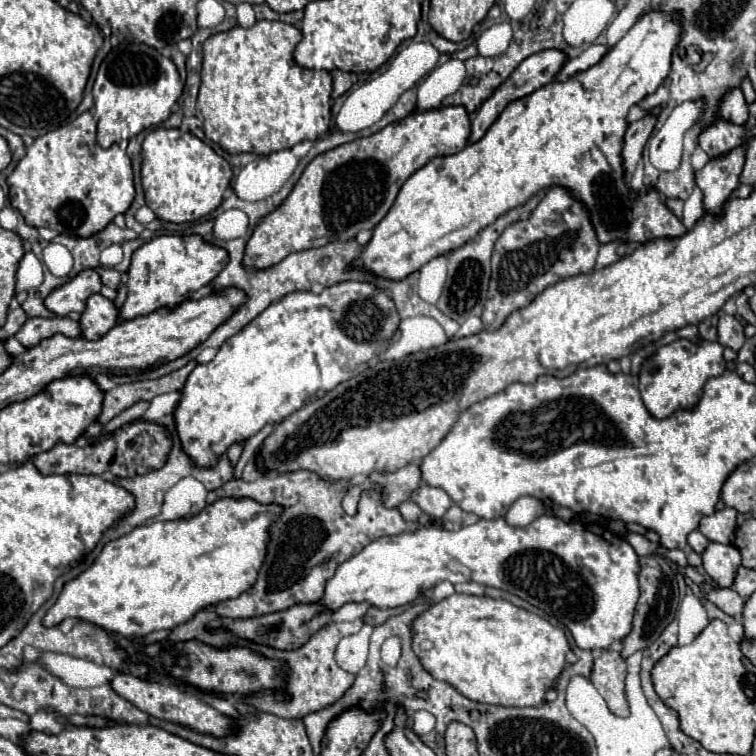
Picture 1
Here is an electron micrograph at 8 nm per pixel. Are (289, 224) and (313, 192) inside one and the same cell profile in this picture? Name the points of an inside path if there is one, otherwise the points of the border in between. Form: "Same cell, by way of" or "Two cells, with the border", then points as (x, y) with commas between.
Same cell, by way of (290, 224), (297, 205), (302, 189)

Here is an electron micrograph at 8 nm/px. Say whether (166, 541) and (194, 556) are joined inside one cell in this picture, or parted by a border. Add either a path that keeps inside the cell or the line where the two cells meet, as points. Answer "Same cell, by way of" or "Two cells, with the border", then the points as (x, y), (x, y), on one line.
Same cell, by way of (180, 546)

